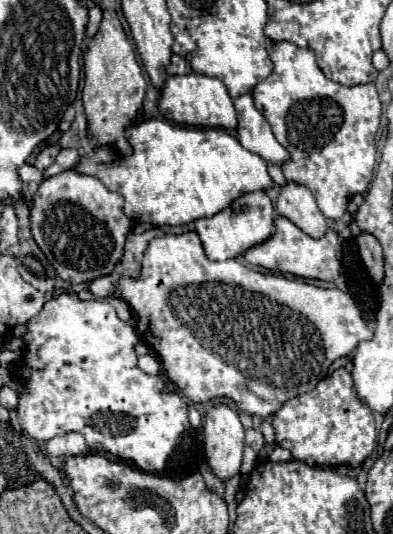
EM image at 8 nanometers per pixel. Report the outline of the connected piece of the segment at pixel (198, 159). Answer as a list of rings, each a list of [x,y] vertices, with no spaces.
[[[146,120],[134,126],[128,126],[126,138],[132,146],[132,154],[120,154],[110,146],[96,146],[88,154],[82,154],[76,170],[80,174],[98,176],[106,188],[124,196],[124,212],[128,218],[138,220],[142,224],[152,226],[184,226],[198,218],[210,218],[226,208],[234,198],[242,192],[266,190],[274,182],[268,176],[266,162],[240,146],[236,138],[232,138],[222,128],[184,128],[164,120]]]

